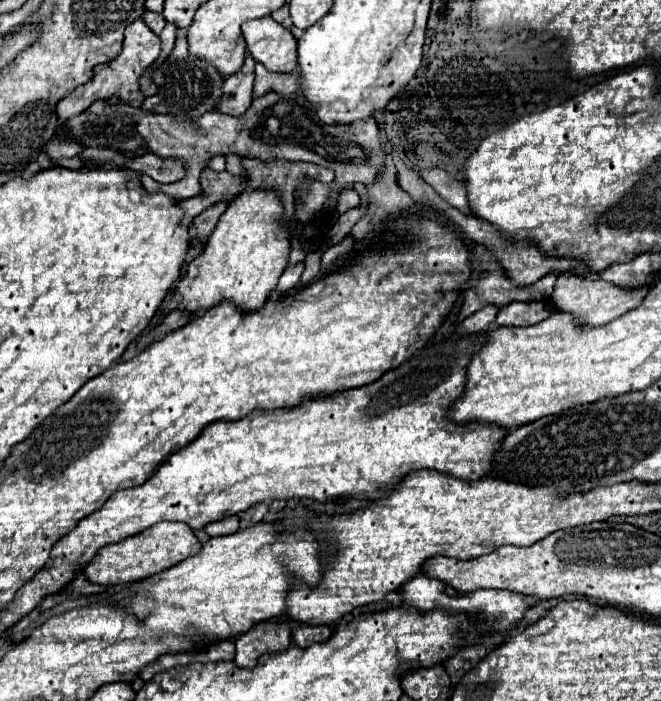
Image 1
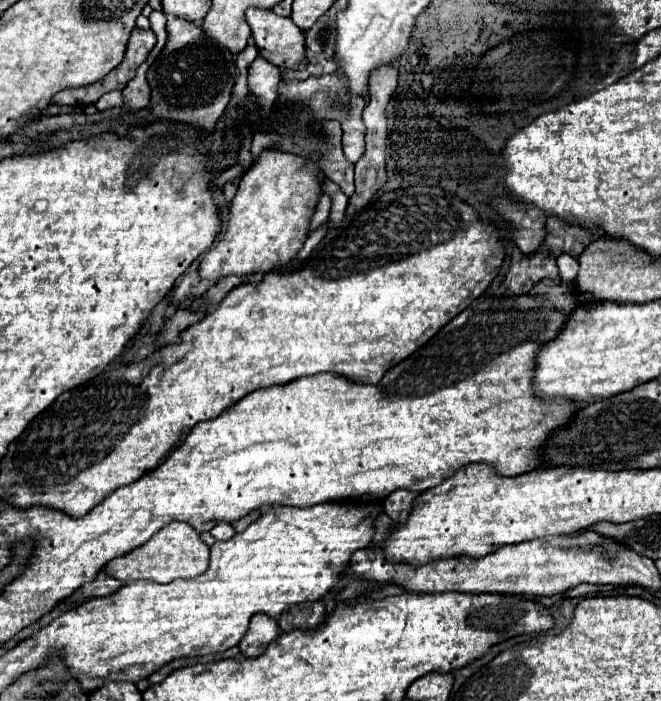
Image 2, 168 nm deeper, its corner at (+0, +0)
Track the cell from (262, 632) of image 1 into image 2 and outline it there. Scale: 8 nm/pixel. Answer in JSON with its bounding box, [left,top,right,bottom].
[239,614,279,658]

